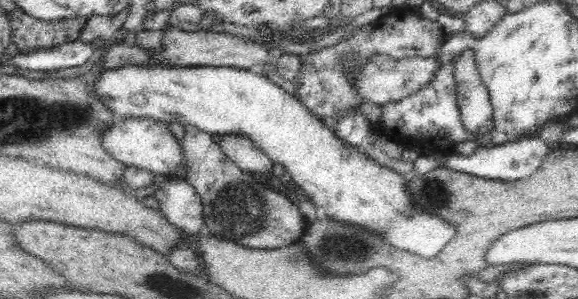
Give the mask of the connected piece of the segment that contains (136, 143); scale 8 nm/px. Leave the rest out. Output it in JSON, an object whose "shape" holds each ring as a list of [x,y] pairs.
{"shape":[[[119,118],[102,134],[105,152],[127,167],[134,166],[141,170],[148,170],[155,176],[163,178],[171,176],[173,170],[177,170],[181,164],[184,164],[180,141],[173,137],[167,123],[159,119]]]}

